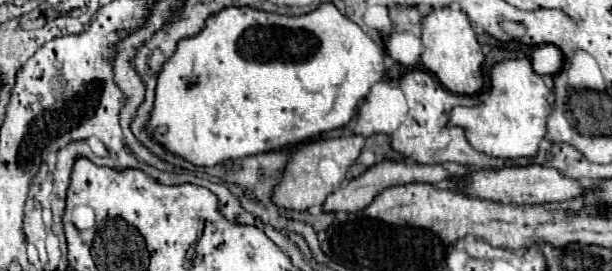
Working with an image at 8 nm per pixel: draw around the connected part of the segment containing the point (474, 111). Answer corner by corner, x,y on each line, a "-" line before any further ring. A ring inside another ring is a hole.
529,58
503,60
491,70
489,100
473,108
453,108
453,124
461,124
469,132
469,144
493,158
535,158
539,142
547,132
547,118
553,106
549,104
549,88
543,78
533,72

